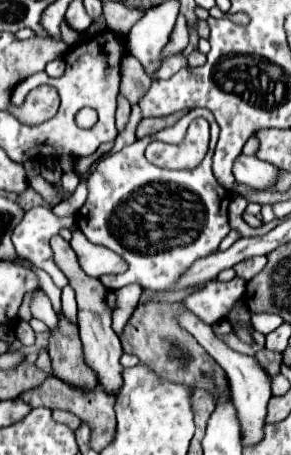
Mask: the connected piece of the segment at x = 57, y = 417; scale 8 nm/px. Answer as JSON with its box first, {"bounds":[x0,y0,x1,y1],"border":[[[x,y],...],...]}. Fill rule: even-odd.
{"bounds":[51,409,81,431],"border":[[[61,409],[53,411],[51,417],[53,417],[55,423],[63,423],[63,425],[67,425],[71,431],[75,431],[75,429],[79,427],[79,423],[81,423],[81,419],[77,419],[73,413],[69,413],[69,411],[61,411]]]}

